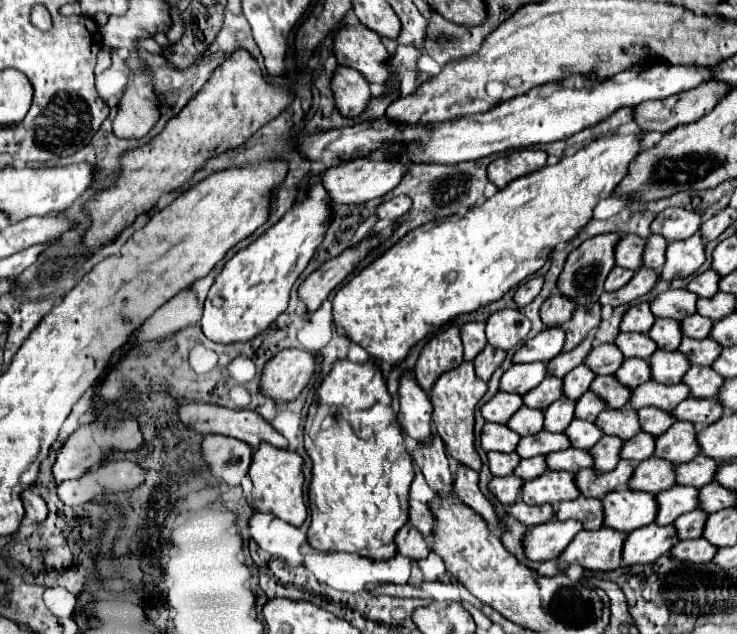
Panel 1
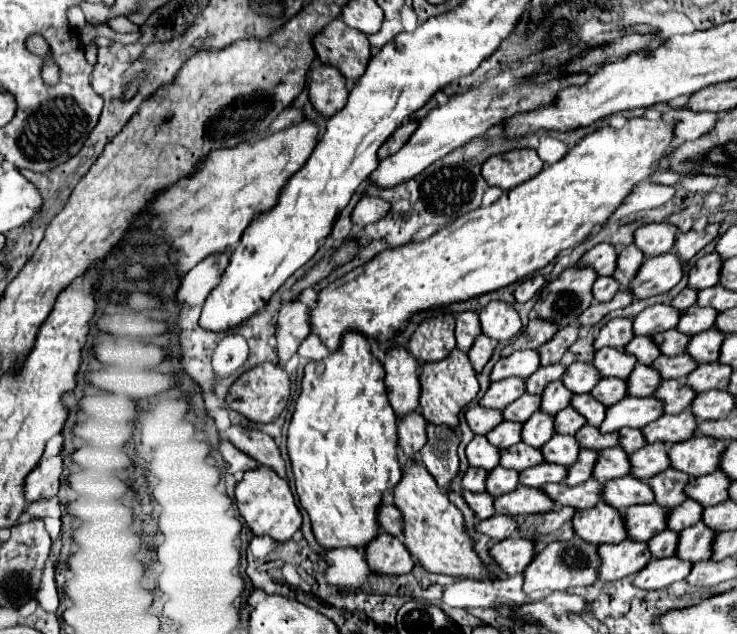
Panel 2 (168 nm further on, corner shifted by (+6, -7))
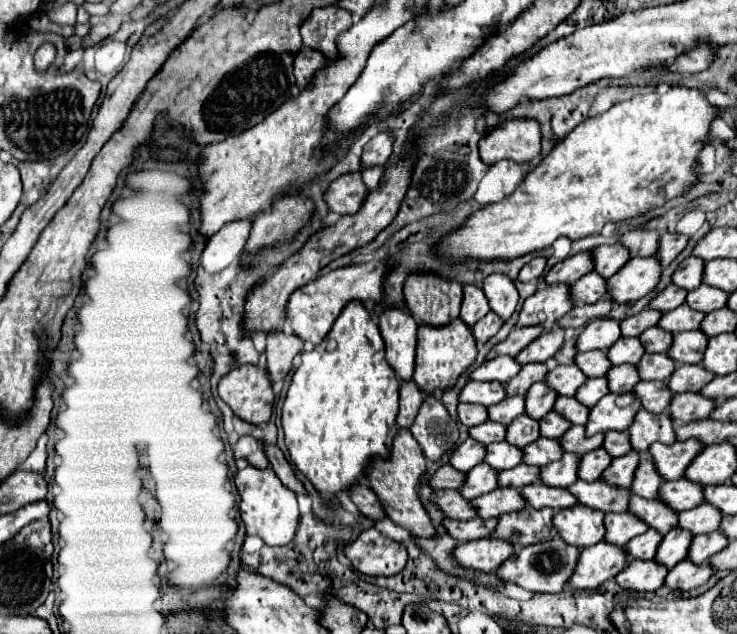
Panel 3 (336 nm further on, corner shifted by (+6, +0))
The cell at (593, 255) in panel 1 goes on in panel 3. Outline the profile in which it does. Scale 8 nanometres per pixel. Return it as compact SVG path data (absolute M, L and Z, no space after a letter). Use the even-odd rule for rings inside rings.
M544 285L524 301L516 325L518 327L542 325L546 331L550 331L556 325L556 321L570 309L572 309L572 295L568 285Z

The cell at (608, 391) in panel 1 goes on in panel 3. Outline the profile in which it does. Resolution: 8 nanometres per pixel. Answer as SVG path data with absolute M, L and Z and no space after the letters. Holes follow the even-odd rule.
M558 397L556 405L554 405L554 411L564 415L574 425L586 425L590 407L580 405L580 401L576 401L576 397Z

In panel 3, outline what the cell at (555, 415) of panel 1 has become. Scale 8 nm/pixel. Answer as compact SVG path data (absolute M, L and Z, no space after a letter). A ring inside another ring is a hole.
M526 413L516 417L510 425L508 425L508 435L506 441L516 445L516 447L524 447L532 441L536 441L540 437L540 423L532 417L528 417Z

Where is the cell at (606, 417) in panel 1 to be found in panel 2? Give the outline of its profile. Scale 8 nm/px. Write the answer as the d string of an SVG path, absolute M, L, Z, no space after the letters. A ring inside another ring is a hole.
M584 424L584 426L582 426L576 434L574 434L574 438L578 440L580 448L588 448L588 450L606 450L606 448L616 446L618 432L612 432L612 434L602 434L596 426Z

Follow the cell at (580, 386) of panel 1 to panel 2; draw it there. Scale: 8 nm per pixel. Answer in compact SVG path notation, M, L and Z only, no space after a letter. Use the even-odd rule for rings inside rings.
M560 380L548 384L542 392L542 404L540 404L540 412L556 416L556 412L564 410L570 404L572 392L568 392L564 388L564 384L560 384Z

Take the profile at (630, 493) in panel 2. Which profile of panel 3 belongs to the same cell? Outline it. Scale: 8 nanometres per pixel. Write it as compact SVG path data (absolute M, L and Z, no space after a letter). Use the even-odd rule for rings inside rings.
M604 479L586 483L586 481L576 481L574 485L568 487L570 493L574 493L580 503L600 509L604 513L624 513L628 511L628 501L632 497L630 489L616 489L614 485L608 485Z

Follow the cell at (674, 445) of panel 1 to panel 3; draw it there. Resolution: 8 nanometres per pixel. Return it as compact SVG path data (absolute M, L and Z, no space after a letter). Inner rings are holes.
M626 453L624 457L612 459L610 467L604 473L604 479L618 487L628 487L632 483L632 473L636 471L636 465L640 465L640 453Z

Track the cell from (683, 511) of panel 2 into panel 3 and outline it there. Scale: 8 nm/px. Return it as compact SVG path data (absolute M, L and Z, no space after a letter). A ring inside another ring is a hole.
M632 495L630 513L640 517L642 521L646 521L650 527L658 529L662 535L668 533L668 529L676 527L676 513L672 513L672 509L668 509L668 505L664 505L662 501L656 501L656 499L644 499L644 497Z

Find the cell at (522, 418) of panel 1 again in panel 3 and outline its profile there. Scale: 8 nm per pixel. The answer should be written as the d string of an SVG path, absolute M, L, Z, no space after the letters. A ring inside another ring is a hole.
M486 421L482 425L476 425L470 429L470 437L484 443L484 445L490 445L494 441L504 441L506 439L506 427L500 425L500 423L492 423L492 421Z

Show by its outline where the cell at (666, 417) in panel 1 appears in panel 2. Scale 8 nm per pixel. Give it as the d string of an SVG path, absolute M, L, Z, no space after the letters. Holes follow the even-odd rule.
M622 428L618 434L620 434L618 446L622 446L624 452L628 452L628 454L640 450L640 448L646 444L646 440L644 440L644 436L642 436L640 430L634 430L634 428Z

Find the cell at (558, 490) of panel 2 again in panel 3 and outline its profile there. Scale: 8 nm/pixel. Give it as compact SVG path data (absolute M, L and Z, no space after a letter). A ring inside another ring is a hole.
M534 483L534 485L526 485L524 489L520 489L520 493L528 501L528 505L536 509L552 507L558 511L558 509L578 505L576 497L572 497L572 493L568 493L566 487L548 487L544 483Z

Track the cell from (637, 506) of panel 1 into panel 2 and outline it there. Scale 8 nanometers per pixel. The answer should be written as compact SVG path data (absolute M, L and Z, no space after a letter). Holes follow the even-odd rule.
M596 504L588 510L576 510L572 516L574 534L590 544L618 544L626 538L622 514L606 504Z

